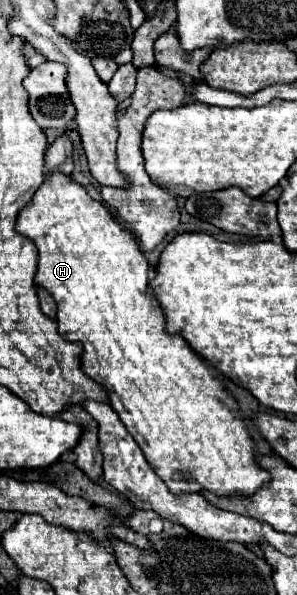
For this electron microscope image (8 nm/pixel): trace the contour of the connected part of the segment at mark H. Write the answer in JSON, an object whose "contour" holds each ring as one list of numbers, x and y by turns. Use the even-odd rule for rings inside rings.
{"contour":[[50,171,46,177,44,177,44,183,40,185,40,189,34,193,32,201,20,211,18,215,18,221,16,221,16,231,24,237,28,237,36,249,38,249,38,271,36,271,36,287,42,287,46,289,54,301,58,303,58,317,56,317,56,323,58,323,58,331,60,335,66,339,66,341,74,341,74,343,82,343,84,347,84,353,82,353,82,371,92,379,96,381,98,385,102,385,108,395,110,395,110,405,112,409,120,415,120,421,124,423,124,427,128,429,128,433,134,437,134,441,140,445,140,449,144,451,148,463,154,467,156,475,162,477,162,481,168,485,168,489,174,493,174,495,186,495,186,493,202,493,202,491,210,491,214,495,220,495,220,497,250,497,254,495,258,489,262,489,264,485,270,483,270,473,264,471,262,467,258,467,256,463,256,443,254,439,250,437,250,431,244,423,244,419,240,419,240,411,238,411,238,403,234,399,234,395,224,387,222,379,216,377,206,365,204,361,188,347,188,343,178,337,178,335,168,335,164,331,164,315,160,311,160,305,152,299,152,295,148,295,148,271,150,271,150,265,144,257,144,253,140,251,132,231,128,231,124,225,120,225,112,213,108,211,106,205,94,201,86,189,76,183,70,175,64,175,62,171]]}

